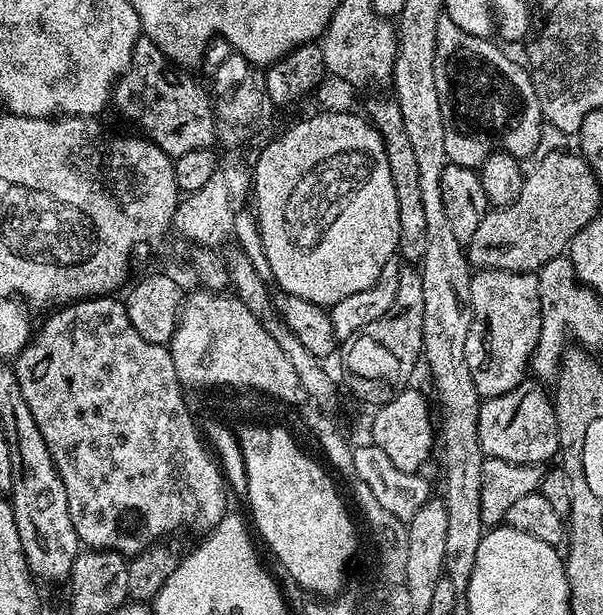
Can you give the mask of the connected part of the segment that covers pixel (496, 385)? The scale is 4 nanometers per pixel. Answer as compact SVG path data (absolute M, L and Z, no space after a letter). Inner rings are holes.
M477 270L470 281L470 305L472 320L470 333L466 333L466 365L470 365L470 377L474 377L474 389L481 400L493 399L513 391L519 383L525 382L529 374L532 354L536 351L542 329L539 274L531 271Z

